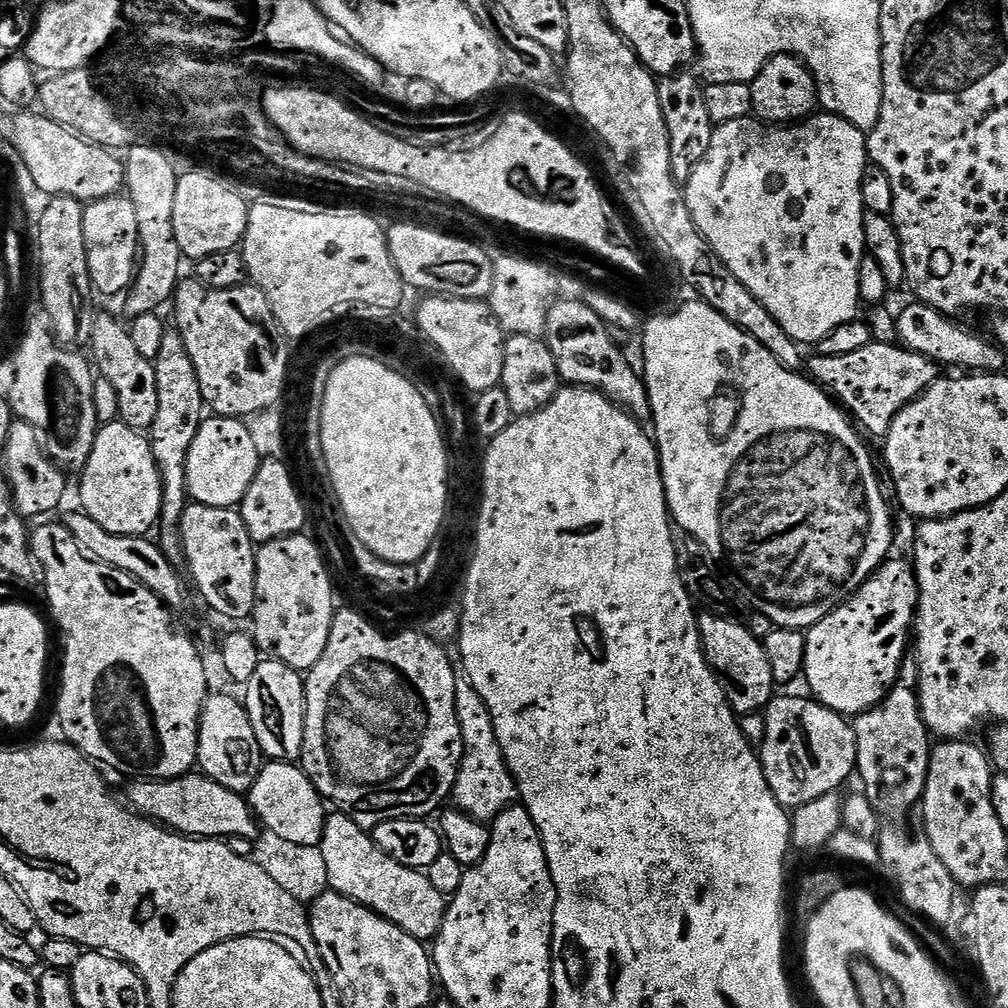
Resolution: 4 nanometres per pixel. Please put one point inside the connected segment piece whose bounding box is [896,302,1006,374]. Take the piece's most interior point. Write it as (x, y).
(919, 328)

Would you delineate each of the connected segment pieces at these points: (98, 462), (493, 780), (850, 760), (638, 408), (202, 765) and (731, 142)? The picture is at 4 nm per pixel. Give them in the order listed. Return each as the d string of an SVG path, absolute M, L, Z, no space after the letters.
M123 422L103 425L97 431L94 450L79 473L79 507L102 530L119 536L148 536L160 523L162 482L152 453L152 441L141 429Z
M457 683L456 713L464 739L464 757L460 763L460 773L454 789L455 807L475 820L491 822L496 819L499 812L513 807L518 796L516 777L512 775L507 762L504 761L488 707L484 705L472 684Z
M777 695L768 703L763 713L766 738L758 748L760 765L764 768L766 782L776 801L789 810L798 809L806 802L814 802L814 798L829 796L831 792L843 789L843 784L851 776L853 779L856 772L856 739L851 723L839 712L821 704L819 700L804 696Z
M578 298L557 299L548 309L546 343L554 354L561 381L568 386L592 388L595 392L601 392L637 418L651 417L652 407L648 401L644 377L637 369L636 372L632 369L631 362L612 341L611 334L609 325Z
M209 695L200 715L200 737L196 751L198 768L214 782L241 794L251 793L258 774L263 770L266 757L258 746L254 726L248 710L239 699L232 696Z
M813 114L803 122L792 122L787 126L773 126L763 119L754 119L749 115L713 127L710 150L706 150L706 158L698 162L696 169L687 173L688 185L682 188L684 202L705 245L716 251L715 259L725 264L730 274L734 274L734 278L738 278L738 282L742 282L742 286L746 286L746 290L750 290L750 294L754 294L754 298L762 302L764 309L775 318L778 326L782 326L782 330L786 330L786 334L790 334L792 340L801 346L807 346L807 344L814 346L822 338L826 338L830 330L838 330L838 326L846 326L851 320L861 315L859 271L862 269L862 262L866 255L864 243L866 209L862 198L862 178L864 171L870 166L868 141L861 129L855 128L851 122L842 119L841 116L831 114Z

